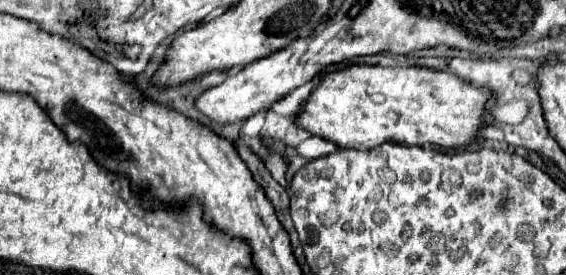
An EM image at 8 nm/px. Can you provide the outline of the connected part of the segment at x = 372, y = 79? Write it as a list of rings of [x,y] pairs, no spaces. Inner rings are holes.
[[[358,64],[326,74],[302,106],[300,120],[296,122],[310,134],[334,142],[338,148],[372,150],[384,142],[460,148],[480,138],[480,130],[486,124],[482,112],[490,98],[492,92],[488,88],[476,88],[450,72]]]

